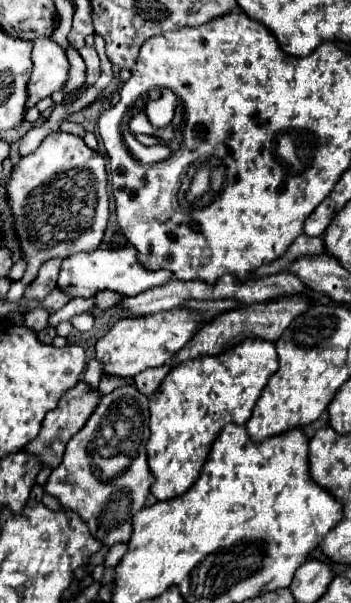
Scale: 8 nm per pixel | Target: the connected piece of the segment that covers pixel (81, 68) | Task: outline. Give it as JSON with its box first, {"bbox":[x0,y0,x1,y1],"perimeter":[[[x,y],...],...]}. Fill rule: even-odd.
{"bbox":[66,42,86,90],"perimeter":[[[68,42],[66,54],[68,54],[68,62],[70,62],[70,80],[74,80],[76,82],[76,90],[80,90],[82,84],[84,84],[84,74],[86,74],[84,60],[82,60],[80,52],[70,42]]]}

